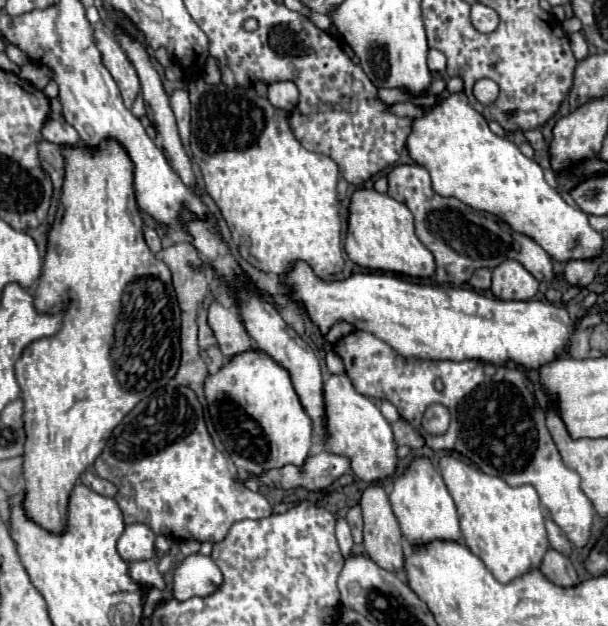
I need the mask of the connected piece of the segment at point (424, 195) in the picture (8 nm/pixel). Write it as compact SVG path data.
M396 165L388 173L388 195L406 203L412 211L416 219L416 235L432 251L436 259L434 279L440 285L466 285L476 269L494 269L506 259L520 261L538 281L556 281L552 257L534 239L514 231L496 215L466 207L462 201L454 197L446 199L436 195L430 185L430 175L422 165Z

